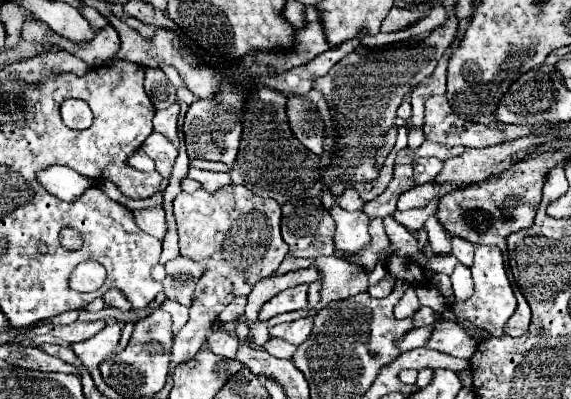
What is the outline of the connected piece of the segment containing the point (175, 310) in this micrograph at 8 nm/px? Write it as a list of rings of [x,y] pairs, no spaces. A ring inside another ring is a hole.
[[[164,300],[164,302],[160,304],[160,308],[166,310],[166,312],[172,316],[172,320],[174,320],[172,332],[178,334],[180,328],[182,328],[182,324],[186,324],[186,320],[188,320],[188,308],[182,306],[182,304],[178,304],[178,302],[172,302],[172,300]]]

